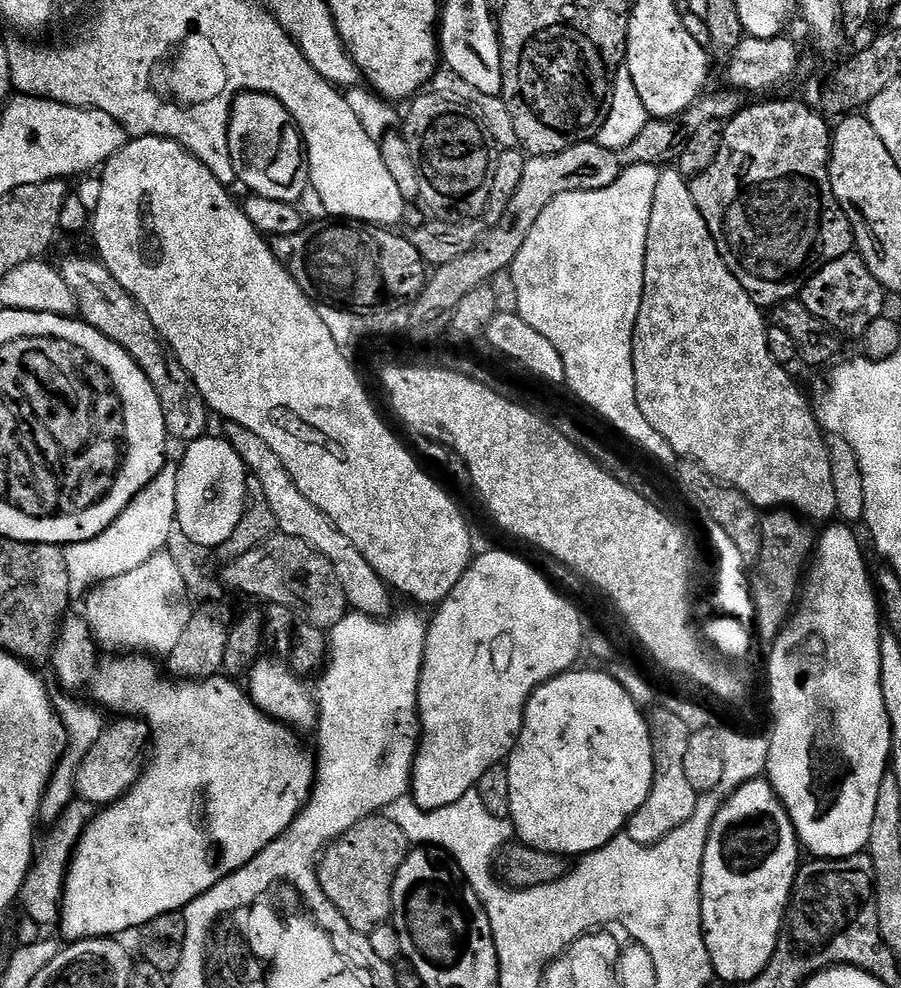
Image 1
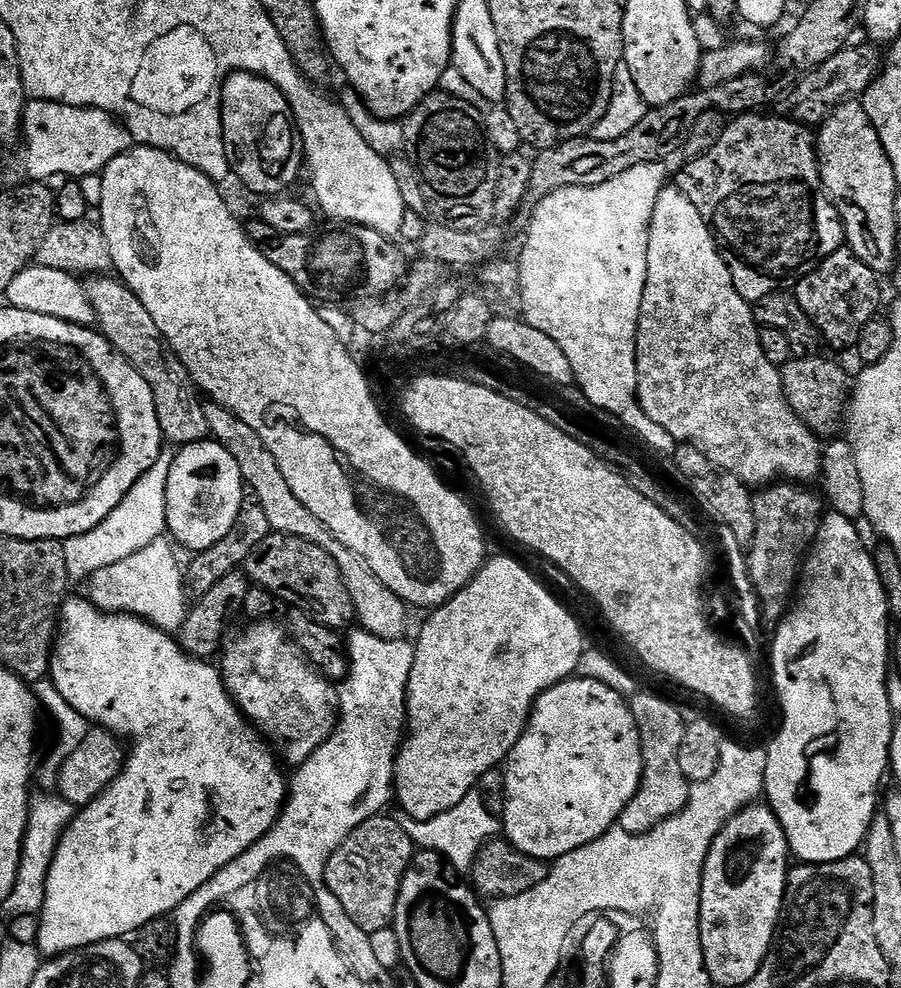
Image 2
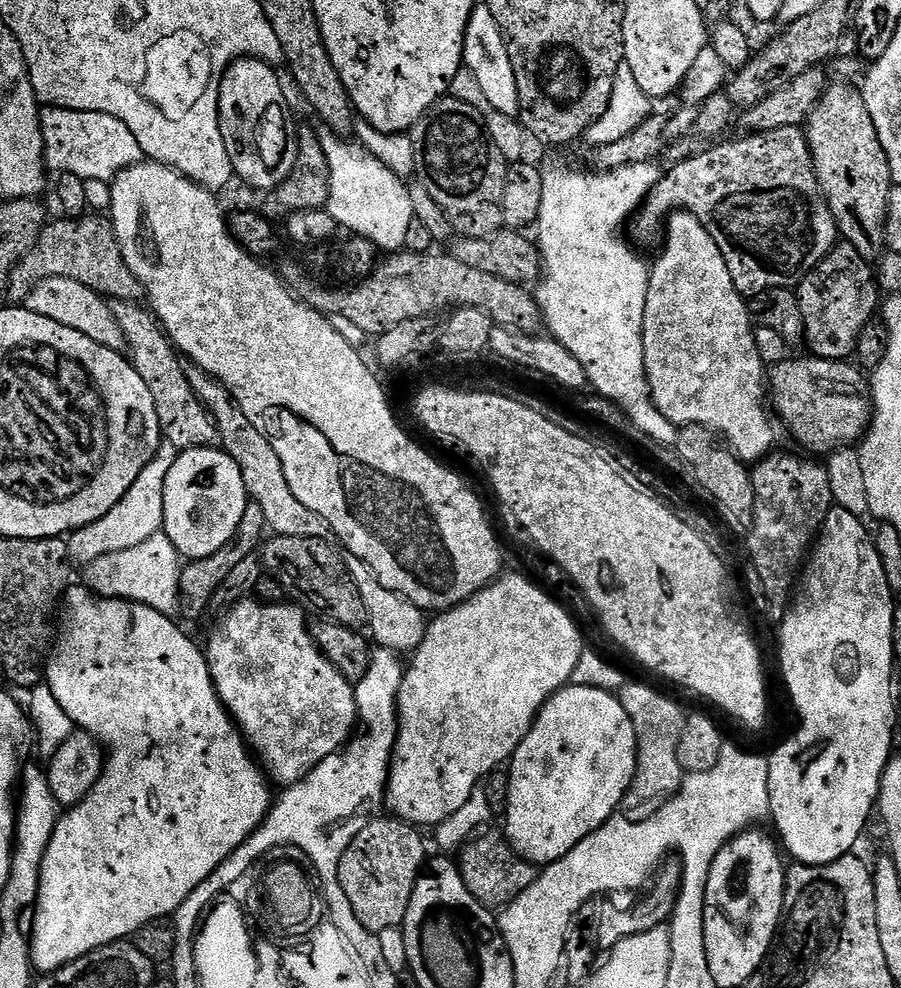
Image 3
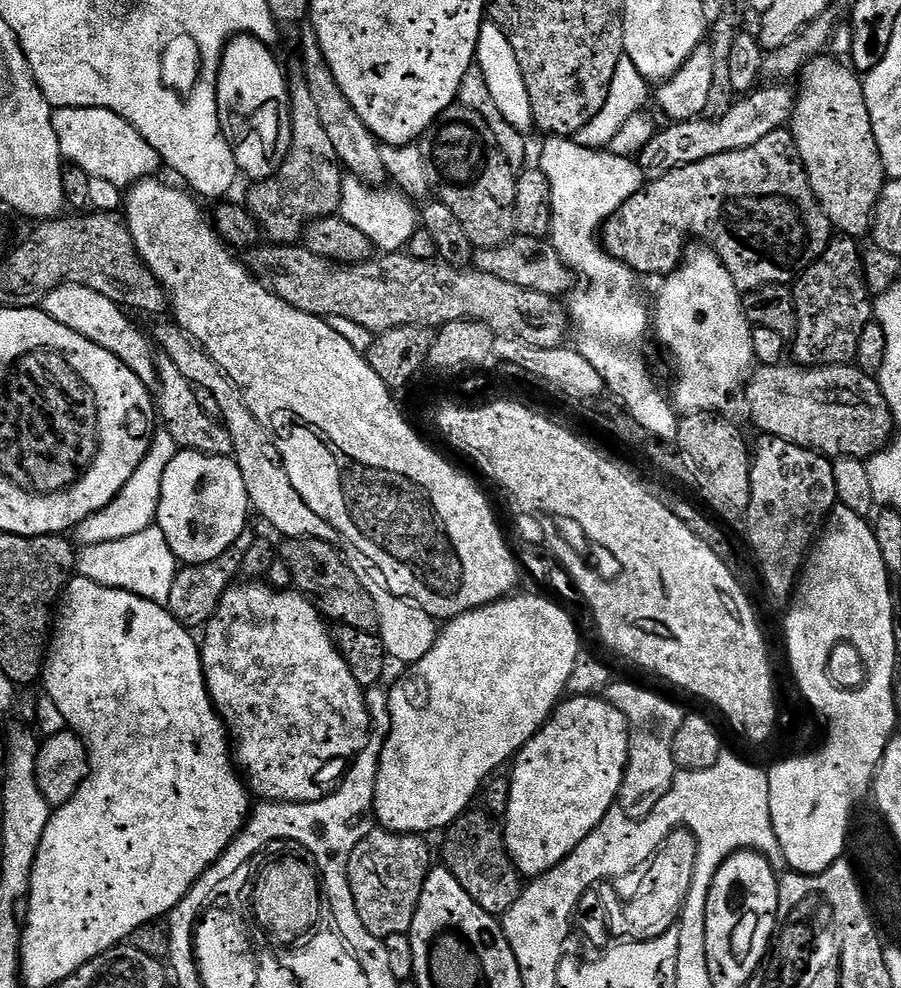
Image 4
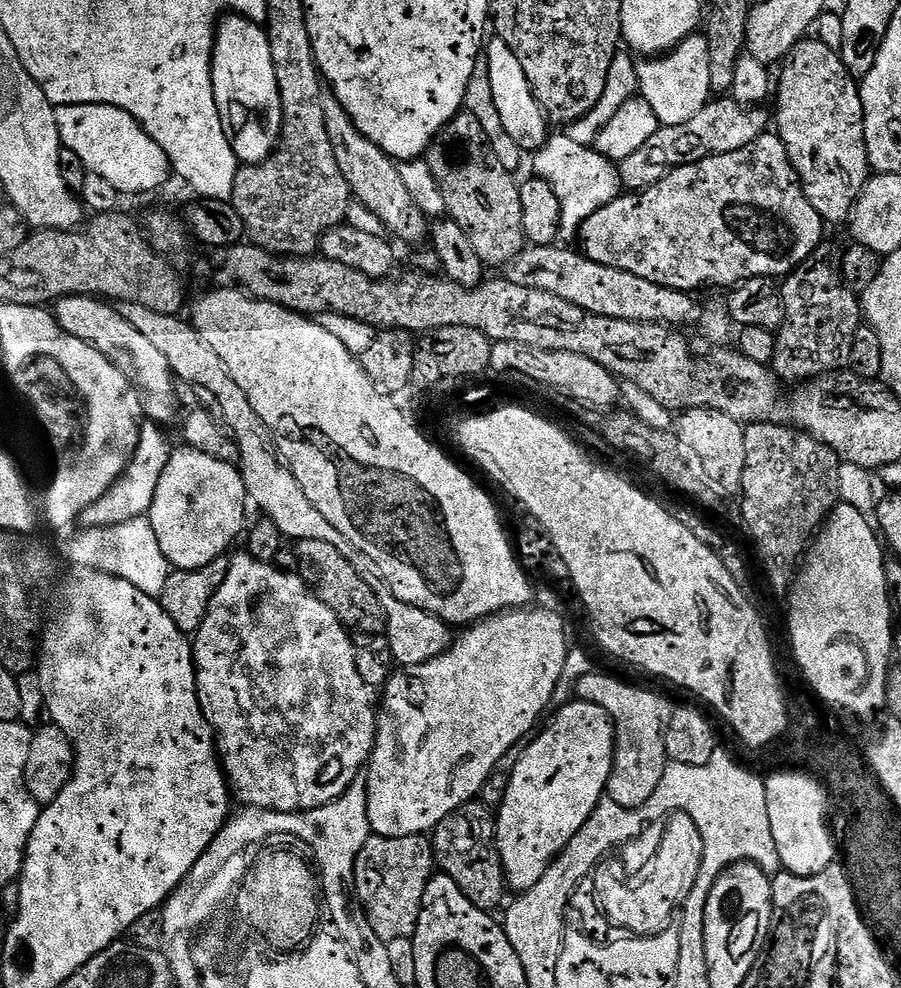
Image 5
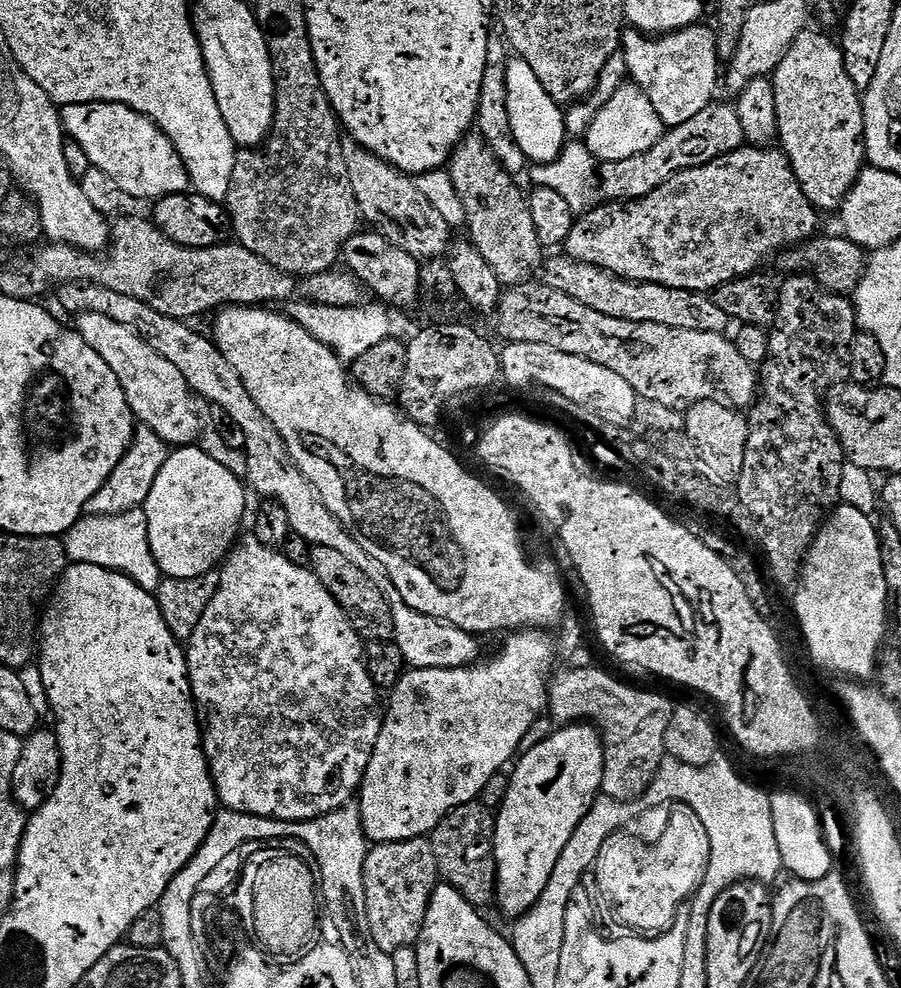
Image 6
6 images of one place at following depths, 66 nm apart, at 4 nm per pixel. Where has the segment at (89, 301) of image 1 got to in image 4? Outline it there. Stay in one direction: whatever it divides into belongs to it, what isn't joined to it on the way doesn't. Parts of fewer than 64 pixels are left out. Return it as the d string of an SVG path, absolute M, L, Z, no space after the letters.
M165 355L156 359L156 405L164 430L171 434L177 447L185 451L202 452L207 456L231 457L233 439L224 426L211 416L200 404L195 385L192 385L182 370L175 366L174 360Z

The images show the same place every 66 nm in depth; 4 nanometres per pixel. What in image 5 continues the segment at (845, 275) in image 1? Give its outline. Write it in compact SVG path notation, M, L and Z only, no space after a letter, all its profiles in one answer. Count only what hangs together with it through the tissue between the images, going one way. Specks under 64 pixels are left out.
M809 263L783 281L786 318L776 333L776 353L771 362L785 385L799 385L851 365L854 336L862 326L862 300L844 282L839 267Z

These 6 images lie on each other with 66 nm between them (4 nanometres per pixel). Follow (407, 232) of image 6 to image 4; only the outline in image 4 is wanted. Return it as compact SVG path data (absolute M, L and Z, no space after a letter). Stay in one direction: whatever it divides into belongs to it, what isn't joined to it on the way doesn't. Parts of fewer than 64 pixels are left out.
M304 26L300 32L300 56L302 58L301 73L313 95L313 101L317 104L318 118L333 143L336 158L343 169L363 181L369 186L380 186L387 181L385 166L382 163L381 145L368 127L362 122L357 111L350 106L349 100L342 93L341 87L334 79L333 71L322 54L321 44L317 40L317 34L310 26Z

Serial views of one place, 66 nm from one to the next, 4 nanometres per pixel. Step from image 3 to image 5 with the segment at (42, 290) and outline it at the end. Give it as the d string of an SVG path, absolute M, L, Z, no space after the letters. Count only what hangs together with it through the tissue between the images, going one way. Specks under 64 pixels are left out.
M77 294L55 301L54 315L66 334L74 334L74 338L82 338L82 342L94 346L98 354L114 362L114 366L128 376L128 381L140 395L144 415L149 421L167 426L175 418L178 381L172 375L170 362L166 362L166 354L160 353L135 326L130 326L130 322L122 318L119 307L91 294Z

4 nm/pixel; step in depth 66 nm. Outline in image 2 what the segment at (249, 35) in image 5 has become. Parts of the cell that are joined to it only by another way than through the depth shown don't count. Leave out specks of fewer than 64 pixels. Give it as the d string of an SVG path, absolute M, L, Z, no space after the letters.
M234 72L228 77L228 81L224 83L224 103L222 107L224 110L224 145L226 146L226 154L228 155L228 166L234 173L234 176L237 176L250 191L261 192L261 197L264 198L275 198L281 194L287 193L289 191L288 187L299 178L300 168L302 172L302 160L298 155L298 133L293 120L294 108L282 94L282 90L278 86L274 86L270 83L269 80L253 75L252 72Z

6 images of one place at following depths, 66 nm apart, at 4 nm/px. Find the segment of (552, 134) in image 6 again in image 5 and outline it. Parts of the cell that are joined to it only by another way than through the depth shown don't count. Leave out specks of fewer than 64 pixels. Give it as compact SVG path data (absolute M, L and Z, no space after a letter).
M492 38L486 44L486 63L490 74L490 90L494 90L494 106L498 106L502 126L506 126L510 138L518 142L521 153L536 153L549 138L550 121L536 101L534 90L526 78L526 70L522 70L522 62L518 62L514 50L510 50L510 46L506 46L504 40Z

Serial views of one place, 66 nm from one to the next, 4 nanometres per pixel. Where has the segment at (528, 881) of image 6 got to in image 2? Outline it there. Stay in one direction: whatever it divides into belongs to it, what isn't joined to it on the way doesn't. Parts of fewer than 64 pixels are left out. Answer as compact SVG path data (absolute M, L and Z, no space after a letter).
M579 678L564 680L561 684L556 684L550 690L543 692L536 700L536 707L533 708L531 716L528 717L528 724L524 727L524 733L518 738L512 753L508 755L506 767L503 769L504 781L506 782L506 806L502 817L503 835L508 843L522 854L545 862L555 862L558 857L570 854L570 850L578 850L590 843L591 840L602 838L609 830L617 827L622 810L626 810L630 798L634 798L643 773L644 759L642 758L640 735L629 701L602 682Z

